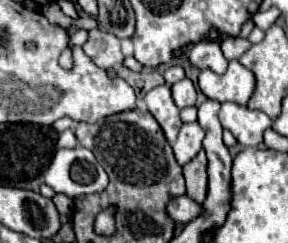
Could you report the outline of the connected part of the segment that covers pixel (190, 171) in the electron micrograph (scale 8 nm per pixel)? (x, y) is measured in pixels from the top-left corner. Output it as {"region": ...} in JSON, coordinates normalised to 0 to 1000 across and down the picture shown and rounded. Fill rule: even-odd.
{"region":[[[698,617],[663,667],[635,683],[642,749],[649,749],[649,798],[677,831],[705,831],[719,807],[719,642],[712,617]]]}

